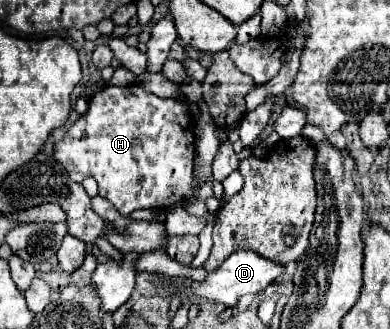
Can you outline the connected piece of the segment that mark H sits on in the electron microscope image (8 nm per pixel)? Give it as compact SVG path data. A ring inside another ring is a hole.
M138 84L108 86L96 92L88 112L74 122L60 142L54 144L54 158L76 182L82 182L86 176L96 178L100 196L110 200L122 216L130 216L140 208L166 210L188 196L196 196L198 200L212 196L210 182L204 182L200 188L194 186L194 122L190 120L186 106L174 98L158 98Z

